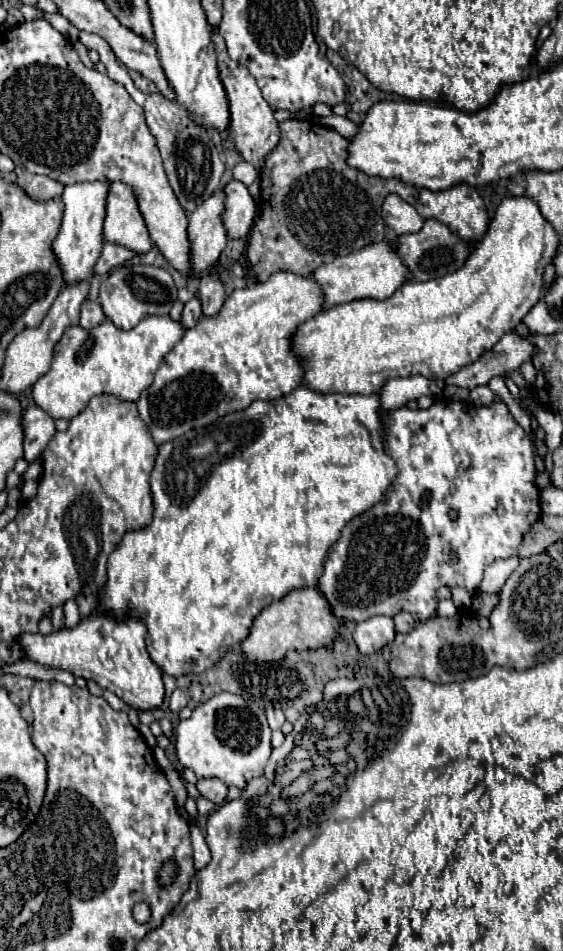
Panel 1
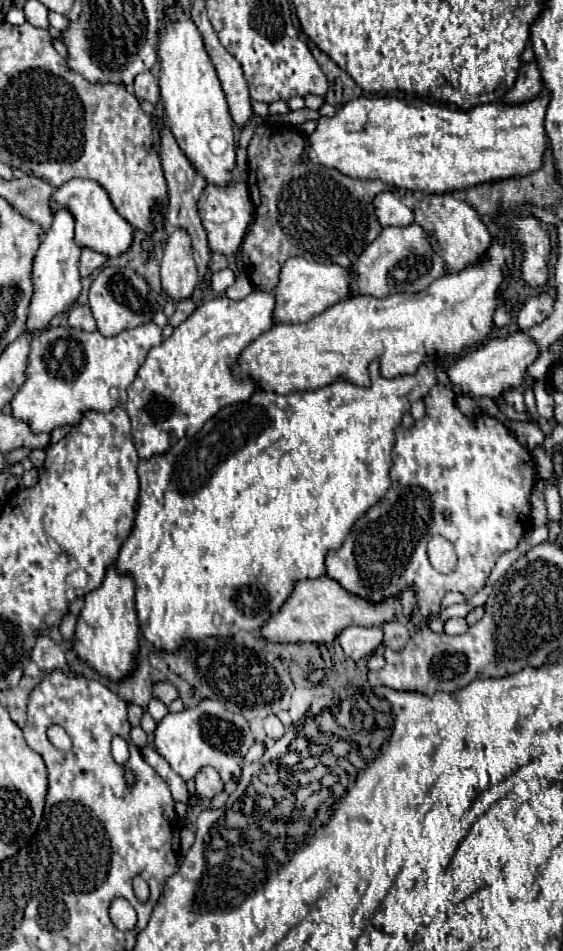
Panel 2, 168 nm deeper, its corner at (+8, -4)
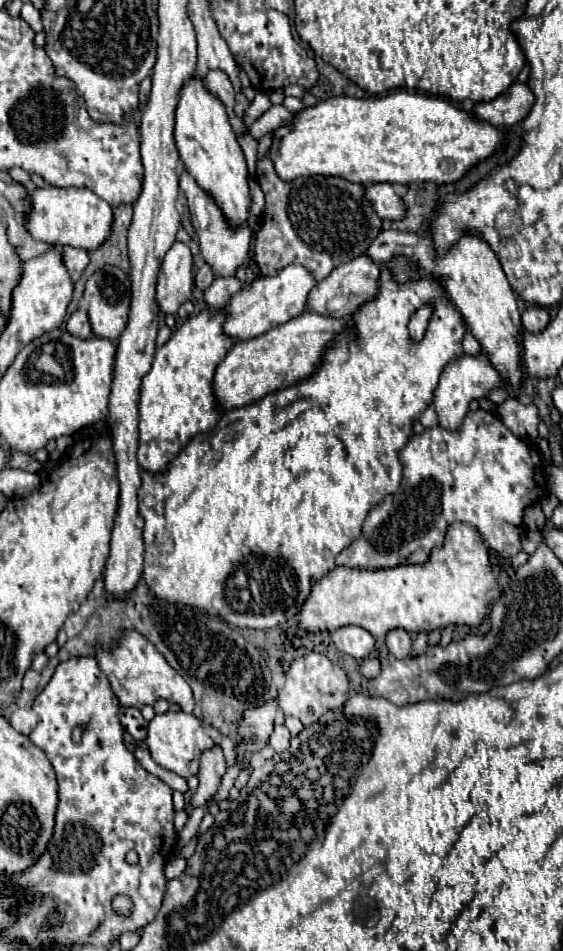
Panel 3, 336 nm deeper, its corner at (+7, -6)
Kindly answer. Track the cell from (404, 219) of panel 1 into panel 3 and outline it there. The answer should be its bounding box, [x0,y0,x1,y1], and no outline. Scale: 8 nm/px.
[366,182,404,220]

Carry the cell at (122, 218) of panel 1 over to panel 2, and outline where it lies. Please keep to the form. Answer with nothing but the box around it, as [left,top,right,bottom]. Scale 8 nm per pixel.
[53,180,133,258]

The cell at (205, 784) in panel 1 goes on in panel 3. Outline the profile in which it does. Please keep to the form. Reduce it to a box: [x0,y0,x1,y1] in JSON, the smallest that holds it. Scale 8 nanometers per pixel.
[190,744,228,808]

